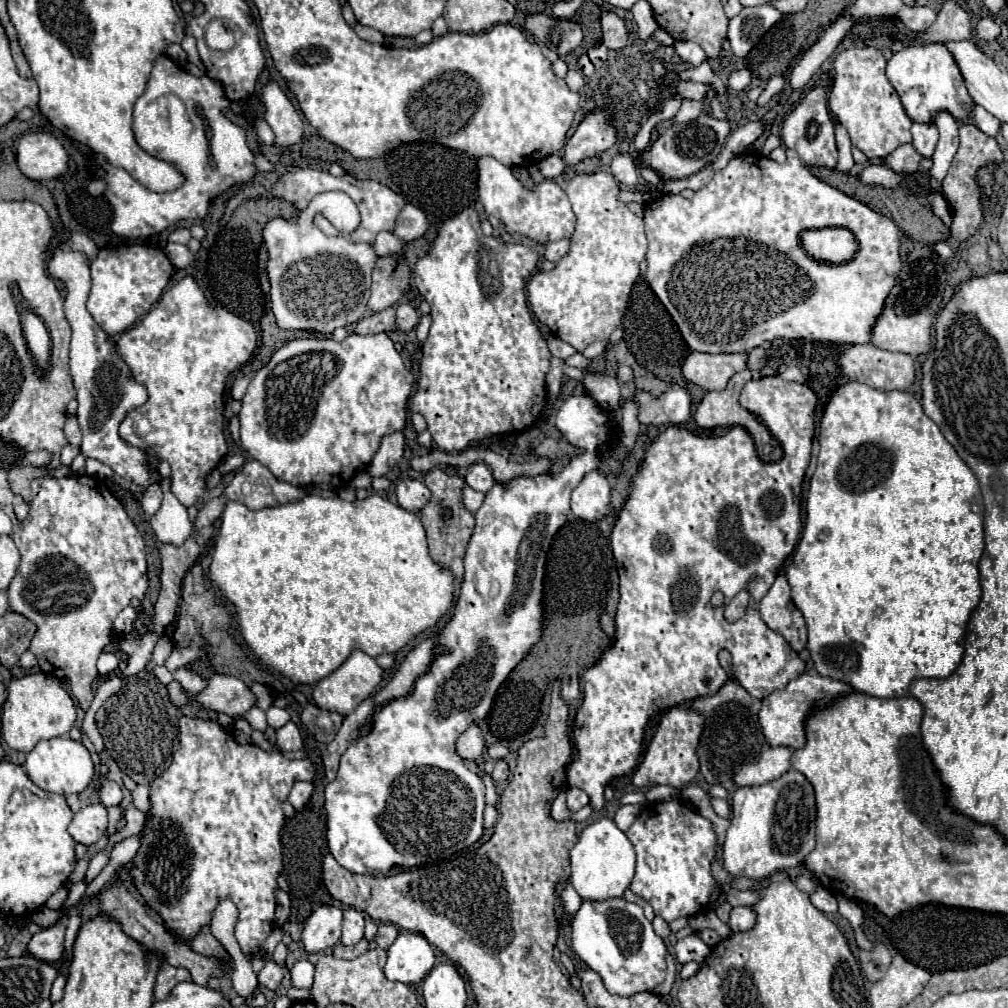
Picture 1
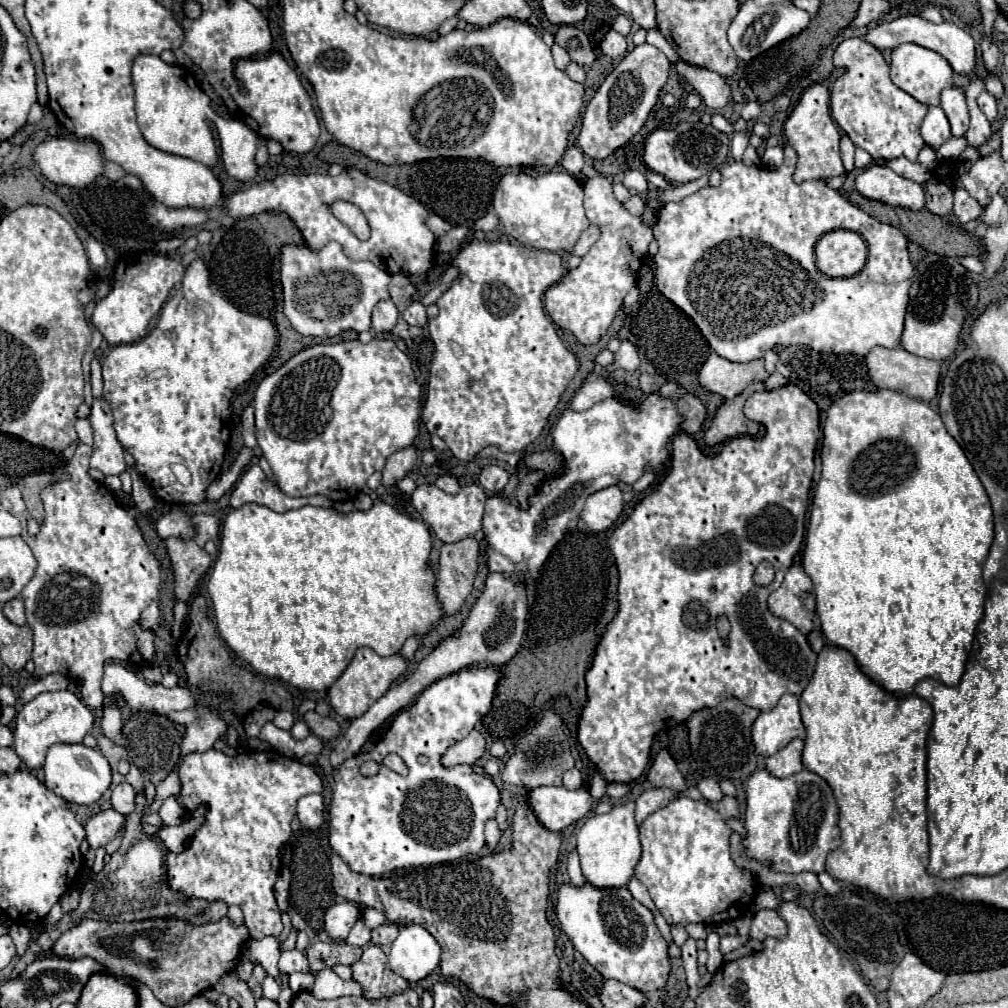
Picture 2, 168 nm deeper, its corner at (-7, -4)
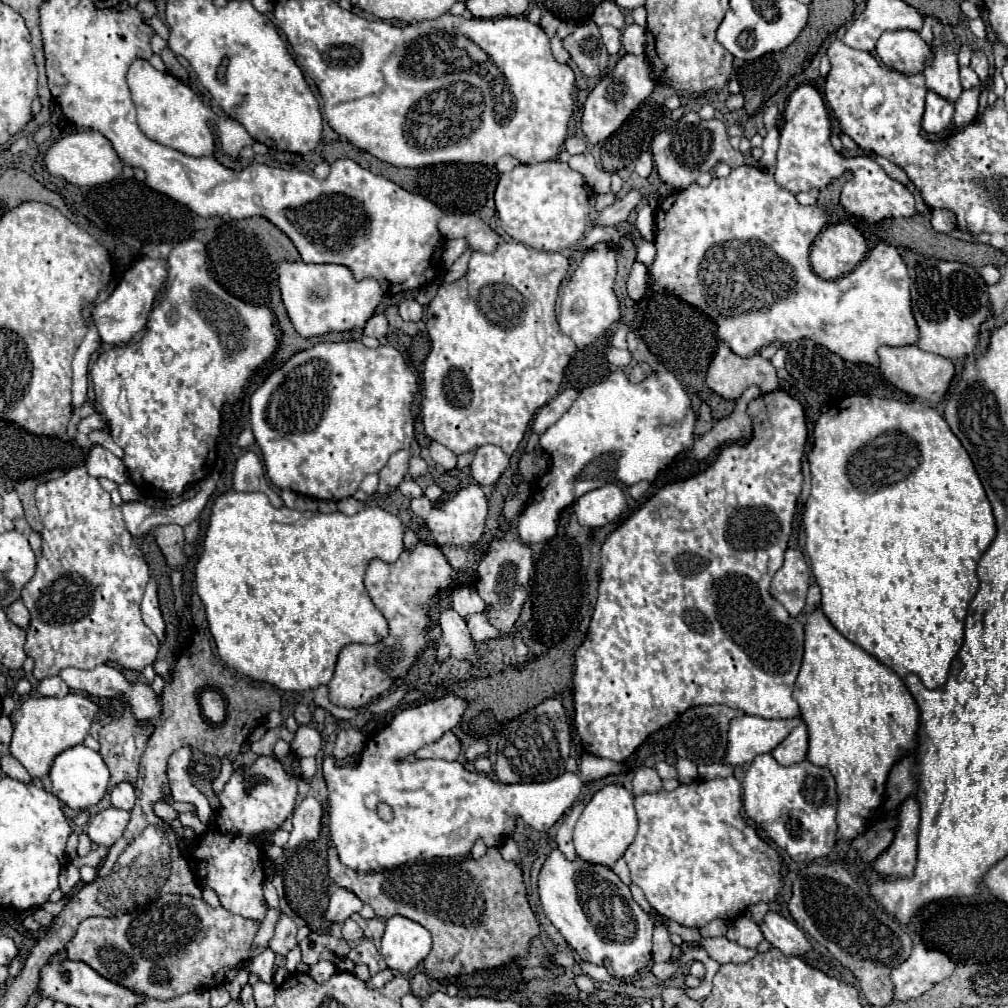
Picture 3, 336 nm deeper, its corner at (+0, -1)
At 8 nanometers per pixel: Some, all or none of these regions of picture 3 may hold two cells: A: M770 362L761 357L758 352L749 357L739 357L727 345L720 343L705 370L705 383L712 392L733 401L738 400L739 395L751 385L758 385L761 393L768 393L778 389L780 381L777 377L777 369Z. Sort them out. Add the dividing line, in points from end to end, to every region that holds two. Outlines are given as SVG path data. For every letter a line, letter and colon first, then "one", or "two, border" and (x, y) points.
A: one

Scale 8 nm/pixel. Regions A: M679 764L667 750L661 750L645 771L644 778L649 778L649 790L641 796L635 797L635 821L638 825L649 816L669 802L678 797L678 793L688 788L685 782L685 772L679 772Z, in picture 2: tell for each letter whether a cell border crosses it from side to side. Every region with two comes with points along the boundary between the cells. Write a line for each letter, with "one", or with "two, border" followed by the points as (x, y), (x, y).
A: two, border (649, 786), (669, 787), (678, 792)

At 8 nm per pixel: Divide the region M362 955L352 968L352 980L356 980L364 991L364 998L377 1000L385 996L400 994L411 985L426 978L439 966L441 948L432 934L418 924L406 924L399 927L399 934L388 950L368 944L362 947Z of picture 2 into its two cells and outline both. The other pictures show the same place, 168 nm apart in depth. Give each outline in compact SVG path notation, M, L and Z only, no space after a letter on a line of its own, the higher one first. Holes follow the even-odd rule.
M406 924L399 927L397 938L387 950L389 967L414 985L438 968L441 951L423 926Z
M368 944L362 947L362 955L352 968L352 980L356 980L364 991L364 998L377 1000L385 996L400 994L411 986L389 967L385 948Z

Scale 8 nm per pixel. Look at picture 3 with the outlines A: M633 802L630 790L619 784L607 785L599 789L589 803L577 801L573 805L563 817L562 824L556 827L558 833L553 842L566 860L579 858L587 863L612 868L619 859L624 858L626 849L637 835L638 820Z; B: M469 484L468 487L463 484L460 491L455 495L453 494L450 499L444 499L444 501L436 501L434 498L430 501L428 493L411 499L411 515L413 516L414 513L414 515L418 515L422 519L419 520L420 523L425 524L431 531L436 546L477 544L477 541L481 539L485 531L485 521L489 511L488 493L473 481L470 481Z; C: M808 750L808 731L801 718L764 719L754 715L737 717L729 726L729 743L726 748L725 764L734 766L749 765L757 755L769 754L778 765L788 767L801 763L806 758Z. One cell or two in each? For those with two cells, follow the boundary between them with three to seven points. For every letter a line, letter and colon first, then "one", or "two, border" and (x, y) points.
A: two, border (585, 804), (572, 829), (572, 844), (577, 857)
B: one
C: two, border (802, 723), (798, 724), (768, 753)

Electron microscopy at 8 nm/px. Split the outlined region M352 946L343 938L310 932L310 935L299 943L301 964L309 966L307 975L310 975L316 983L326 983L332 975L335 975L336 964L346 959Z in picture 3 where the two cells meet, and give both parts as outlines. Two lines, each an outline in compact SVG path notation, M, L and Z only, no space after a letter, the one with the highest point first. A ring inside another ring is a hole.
M310 932L310 935L299 943L301 964L309 966L318 961L330 961L330 963L338 964L342 959L346 959L352 946L343 938Z
M318 961L314 965L309 965L307 975L310 975L316 983L326 983L337 972L336 964L330 961Z

